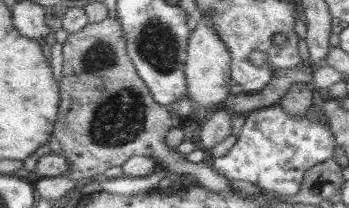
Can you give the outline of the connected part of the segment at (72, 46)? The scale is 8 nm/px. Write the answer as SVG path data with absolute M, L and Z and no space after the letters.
M118 16L109 17L98 23L89 23L85 29L70 34L64 43L62 80L60 83L61 110L55 122L55 135L62 144L65 156L74 162L73 178L81 178L81 182L103 178L103 172L111 166L127 162L132 156L150 156L165 162L166 166L177 175L187 175L193 184L220 192L237 191L229 186L229 180L215 172L212 166L203 161L199 163L187 161L177 149L167 146L165 136L173 128L173 118L169 106L158 103L144 79L137 72L128 53L126 36Z

